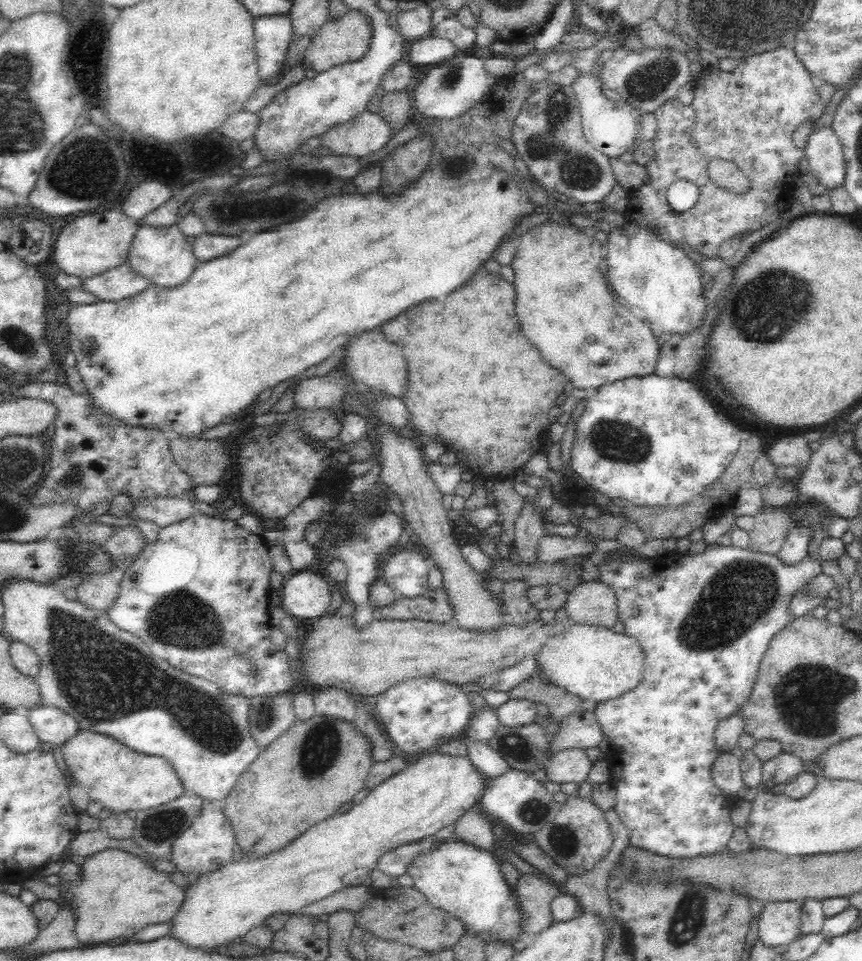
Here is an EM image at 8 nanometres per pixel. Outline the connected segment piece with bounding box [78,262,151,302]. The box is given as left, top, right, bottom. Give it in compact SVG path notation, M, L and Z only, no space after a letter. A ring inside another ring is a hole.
M126 262L103 274L81 281L82 286L78 289L94 295L100 301L110 302L135 296L151 285L147 278L135 274Z

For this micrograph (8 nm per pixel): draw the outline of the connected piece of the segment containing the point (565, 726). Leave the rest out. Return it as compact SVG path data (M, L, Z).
M582 708L562 719L558 734L550 738L552 753L566 748L606 748L608 740L597 721L595 711Z

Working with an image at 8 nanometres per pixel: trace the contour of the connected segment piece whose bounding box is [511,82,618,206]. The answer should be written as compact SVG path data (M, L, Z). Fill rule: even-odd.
M551 82L538 87L526 98L518 116L515 118L511 142L515 145L521 159L526 163L529 176L532 176L549 193L559 192L586 206L590 203L601 202L618 185L612 165L609 163L611 157L596 150L592 143L586 140L580 122L578 97L573 87Z

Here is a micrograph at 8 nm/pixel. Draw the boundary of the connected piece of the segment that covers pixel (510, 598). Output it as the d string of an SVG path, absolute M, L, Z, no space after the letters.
M518 578L512 581L505 581L502 587L503 597L505 598L504 609L509 622L522 626L526 622L532 622L532 620L539 618L539 612L528 601L527 592L530 586L526 584L525 580Z

